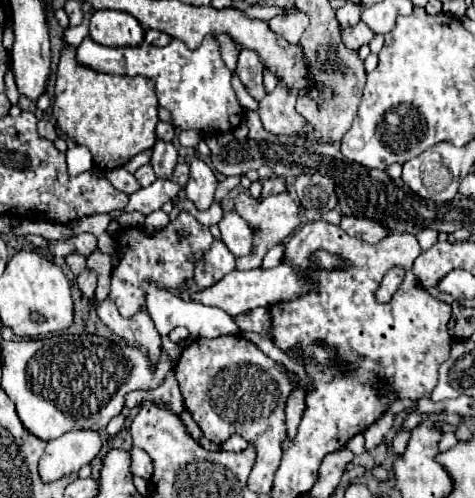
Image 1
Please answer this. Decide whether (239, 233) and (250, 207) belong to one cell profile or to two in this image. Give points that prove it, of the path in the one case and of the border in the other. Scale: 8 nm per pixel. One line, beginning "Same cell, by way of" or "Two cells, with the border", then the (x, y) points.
Two cells, with the border (235, 210), (252, 230), (251, 253), (248, 256), (236, 258)

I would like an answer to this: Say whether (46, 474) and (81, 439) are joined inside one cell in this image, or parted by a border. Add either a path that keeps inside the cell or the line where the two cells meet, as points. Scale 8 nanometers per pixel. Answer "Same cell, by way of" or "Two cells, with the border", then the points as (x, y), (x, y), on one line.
Same cell, by way of (59, 452)

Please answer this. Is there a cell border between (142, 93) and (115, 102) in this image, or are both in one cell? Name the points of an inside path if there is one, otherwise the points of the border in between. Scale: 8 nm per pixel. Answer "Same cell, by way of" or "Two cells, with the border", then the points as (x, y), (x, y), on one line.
Same cell, by way of (129, 98)

